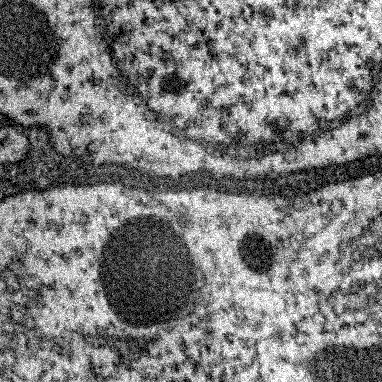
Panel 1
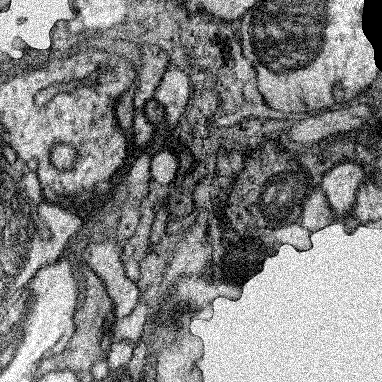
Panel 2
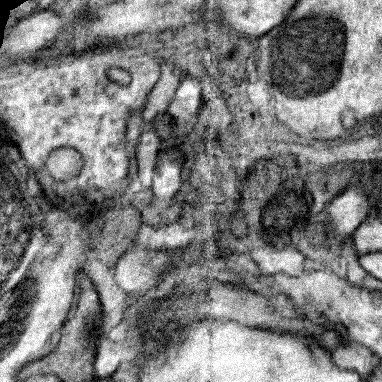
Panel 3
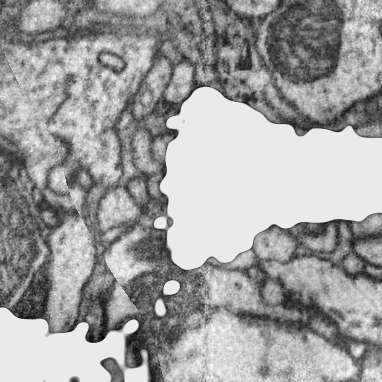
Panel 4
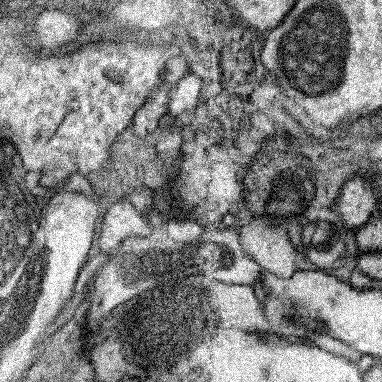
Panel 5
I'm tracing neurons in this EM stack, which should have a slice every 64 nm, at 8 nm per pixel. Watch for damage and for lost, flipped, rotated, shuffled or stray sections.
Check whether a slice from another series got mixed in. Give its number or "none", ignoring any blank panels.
1

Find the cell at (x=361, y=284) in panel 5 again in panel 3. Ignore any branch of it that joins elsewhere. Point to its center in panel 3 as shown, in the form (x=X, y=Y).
(x=356, y=274)

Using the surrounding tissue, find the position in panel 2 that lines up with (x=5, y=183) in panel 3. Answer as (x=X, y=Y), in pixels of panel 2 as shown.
(x=2, y=185)

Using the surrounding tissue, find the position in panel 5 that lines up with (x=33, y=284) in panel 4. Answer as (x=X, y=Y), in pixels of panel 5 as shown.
(x=28, y=270)

